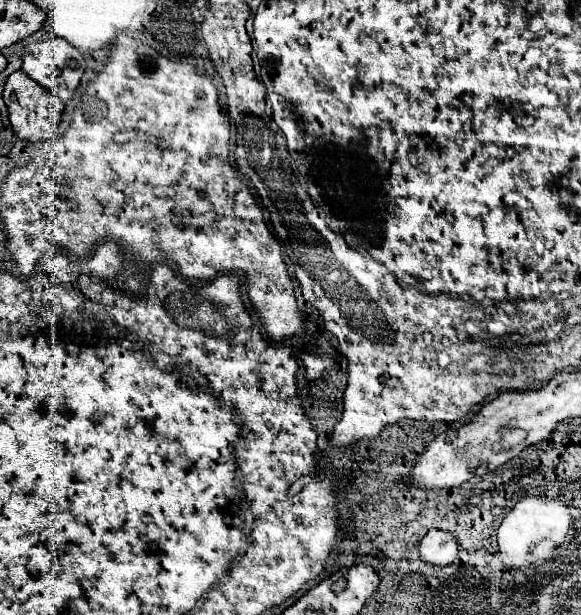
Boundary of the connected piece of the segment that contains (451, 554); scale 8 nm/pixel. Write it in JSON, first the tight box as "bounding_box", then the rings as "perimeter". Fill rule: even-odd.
{"bounding_box":[419,529,459,567],"perimeter":[[[431,529],[423,537],[419,545],[419,553],[427,563],[443,567],[443,565],[451,565],[457,559],[459,543],[451,533],[441,531],[441,529]]]}

